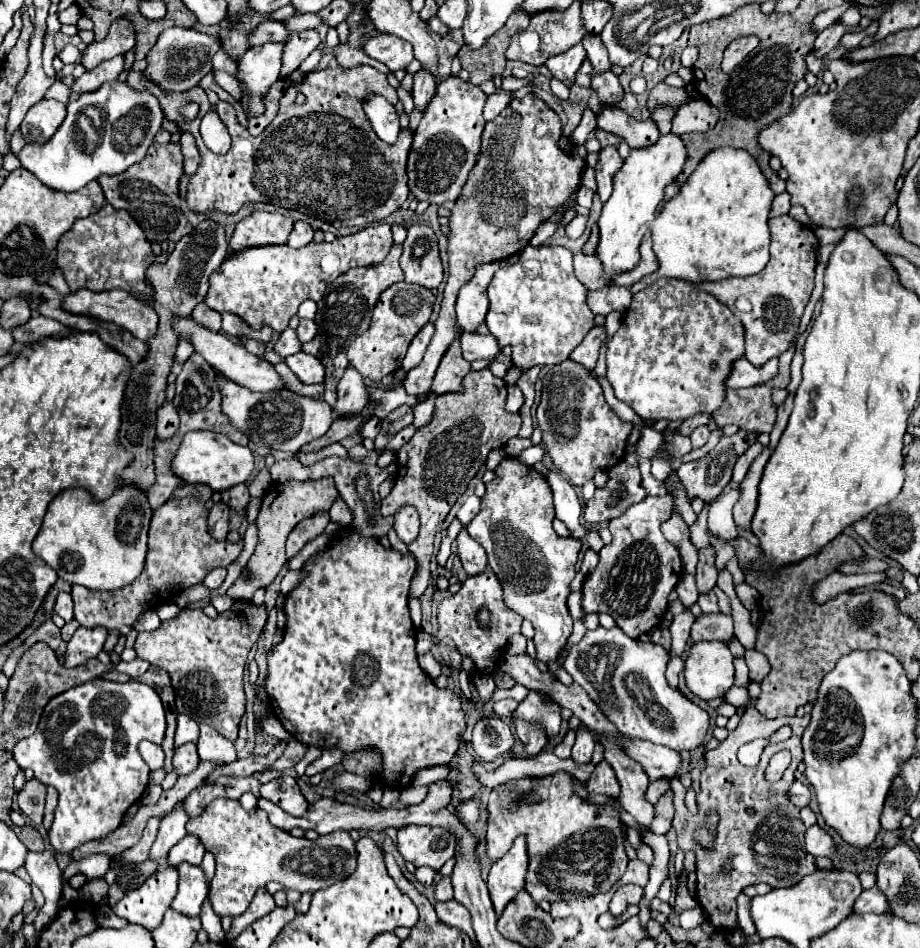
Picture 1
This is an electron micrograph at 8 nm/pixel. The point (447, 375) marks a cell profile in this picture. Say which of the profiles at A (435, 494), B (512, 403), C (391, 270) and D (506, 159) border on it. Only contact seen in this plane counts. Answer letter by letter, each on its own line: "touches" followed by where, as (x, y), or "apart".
A: touches (458, 388)
B: apart
C: apart
D: touches (441, 359)

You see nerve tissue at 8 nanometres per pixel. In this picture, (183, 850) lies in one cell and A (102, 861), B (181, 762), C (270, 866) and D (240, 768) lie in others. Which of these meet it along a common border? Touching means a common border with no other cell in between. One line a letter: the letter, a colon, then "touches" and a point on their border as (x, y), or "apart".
A: apart
B: apart
C: touches (199, 840)
D: apart

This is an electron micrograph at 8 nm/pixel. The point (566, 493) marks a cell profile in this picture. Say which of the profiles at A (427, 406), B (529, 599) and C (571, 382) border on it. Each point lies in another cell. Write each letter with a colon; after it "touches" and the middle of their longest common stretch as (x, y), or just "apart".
A: apart
B: touches (552, 496)
C: touches (564, 477)

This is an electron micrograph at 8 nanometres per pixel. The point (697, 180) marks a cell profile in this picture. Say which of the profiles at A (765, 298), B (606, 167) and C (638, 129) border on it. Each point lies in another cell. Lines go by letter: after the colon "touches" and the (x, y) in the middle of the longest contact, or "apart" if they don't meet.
A: touches (750, 274)
B: apart
C: apart

